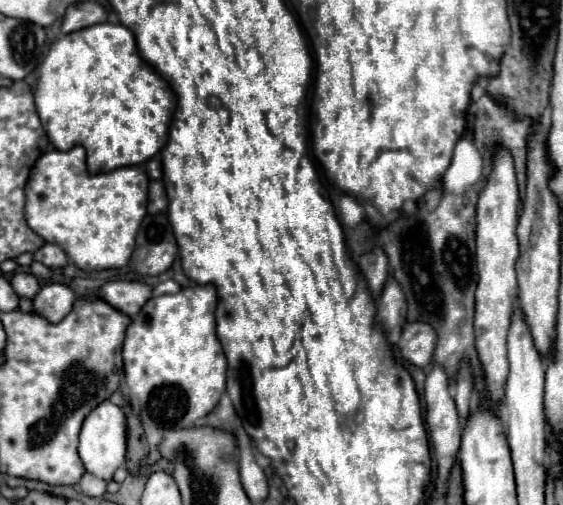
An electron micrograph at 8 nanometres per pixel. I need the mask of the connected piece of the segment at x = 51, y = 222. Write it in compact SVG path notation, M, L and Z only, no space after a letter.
M85 148L43 154L27 180L25 218L45 242L61 244L83 270L121 268L135 248L135 234L147 214L149 176L139 166L123 166L105 174L89 174Z

